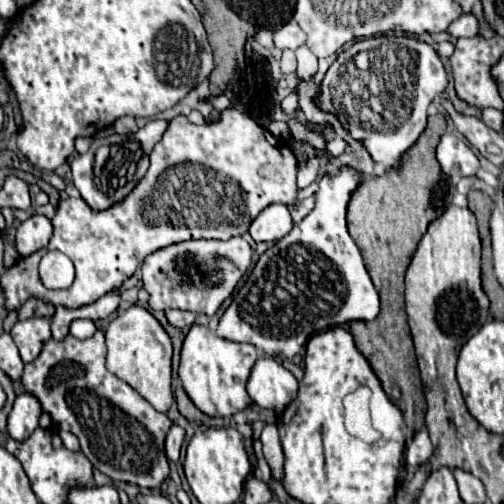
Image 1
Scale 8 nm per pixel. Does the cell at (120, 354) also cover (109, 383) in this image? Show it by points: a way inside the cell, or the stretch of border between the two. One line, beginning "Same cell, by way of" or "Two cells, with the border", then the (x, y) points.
Two cells, with the border (104, 332), (107, 347), (105, 366), (108, 368), (108, 371), (111, 371), (124, 383), (130, 385), (156, 411), (166, 414)

